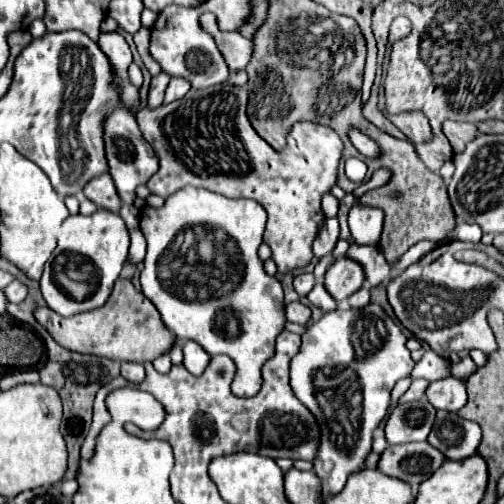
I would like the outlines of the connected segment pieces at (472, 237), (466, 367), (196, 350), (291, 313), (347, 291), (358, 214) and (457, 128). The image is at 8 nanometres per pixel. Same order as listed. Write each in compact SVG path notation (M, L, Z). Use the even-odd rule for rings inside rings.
M456 225L456 229L450 235L450 239L470 241L470 243L478 243L480 237L482 237L482 231L478 225Z
M464 357L464 359L460 359L458 363L452 365L452 375L462 379L462 381L466 381L474 371L476 371L476 365L474 365L474 361L470 357Z
M194 341L184 343L184 367L192 373L192 375L202 375L204 369L208 367L210 355L204 353L204 349L200 349L200 345L196 345Z
M294 301L294 303L288 303L286 305L286 319L292 321L292 323L300 323L300 325L306 325L310 321L310 307L306 307L304 303L300 301Z
M348 257L336 259L328 267L324 277L324 285L336 301L348 299L352 293L356 293L362 287L362 283L364 283L364 269L360 267L360 263Z
M354 203L348 215L348 225L352 225L350 233L354 243L358 245L378 245L382 233L384 211L376 207L360 207Z
M446 121L444 123L444 133L452 145L454 153L462 153L462 149L466 147L468 141L472 141L472 137L476 137L476 127L468 125L468 123L458 123L458 121Z

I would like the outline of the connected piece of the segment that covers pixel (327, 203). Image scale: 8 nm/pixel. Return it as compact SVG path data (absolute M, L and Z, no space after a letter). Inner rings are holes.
M330 193L324 195L324 199L322 199L322 209L324 209L326 217L336 217L338 205L340 205L340 201L338 201L334 195L330 195Z

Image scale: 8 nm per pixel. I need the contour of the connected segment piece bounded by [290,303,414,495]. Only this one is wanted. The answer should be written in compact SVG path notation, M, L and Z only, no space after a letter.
M372 303L364 309L338 307L326 313L318 323L306 327L300 353L290 363L290 387L320 425L320 449L314 457L314 473L322 479L322 485L328 487L328 495L340 493L352 473L366 469L366 457L372 451L372 433L388 415L390 391L398 379L410 377L414 367L406 341L400 325L396 325L380 305Z

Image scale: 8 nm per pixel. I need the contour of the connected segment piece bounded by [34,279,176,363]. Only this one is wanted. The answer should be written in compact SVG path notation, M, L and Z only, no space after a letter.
M118 279L114 283L112 295L106 305L102 305L102 309L78 313L72 317L60 317L48 307L38 307L34 315L38 323L42 323L62 347L116 361L154 361L156 357L168 353L176 343L176 335L168 331L152 301L148 301L142 291L136 291L130 279Z

